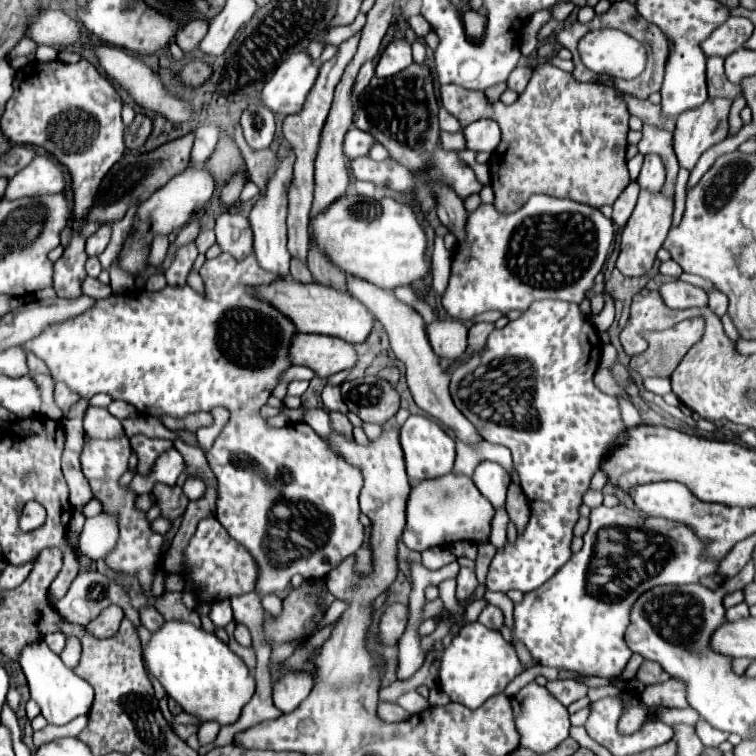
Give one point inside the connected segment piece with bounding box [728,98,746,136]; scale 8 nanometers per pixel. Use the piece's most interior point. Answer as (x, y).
(736, 124)

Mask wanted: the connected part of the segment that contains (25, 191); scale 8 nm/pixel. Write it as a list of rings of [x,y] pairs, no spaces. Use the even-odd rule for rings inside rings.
[[[44,154],[36,156],[32,164],[28,164],[22,172],[18,172],[14,178],[10,178],[10,184],[6,188],[6,198],[16,200],[24,196],[38,196],[38,194],[54,194],[62,192],[68,184],[66,180],[68,172],[54,156]]]

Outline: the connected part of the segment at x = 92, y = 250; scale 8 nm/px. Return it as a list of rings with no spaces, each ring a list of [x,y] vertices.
[[[102,224],[98,228],[98,232],[92,234],[86,240],[86,254],[88,256],[100,256],[106,250],[106,246],[110,244],[110,236],[112,236],[112,226],[110,224]]]

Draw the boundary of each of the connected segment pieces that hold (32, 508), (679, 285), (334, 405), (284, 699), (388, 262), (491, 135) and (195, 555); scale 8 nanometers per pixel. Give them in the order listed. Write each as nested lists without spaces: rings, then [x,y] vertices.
[[[28,502],[24,508],[22,508],[22,514],[20,514],[20,528],[24,532],[30,532],[30,530],[36,530],[40,528],[44,522],[46,522],[46,510],[40,502]]]
[[[674,280],[660,286],[660,296],[668,308],[690,308],[702,306],[706,300],[706,292],[692,284]]]
[[[326,384],[324,386],[324,390],[322,390],[322,402],[324,402],[326,410],[330,410],[330,412],[332,410],[334,412],[342,412],[342,414],[348,412],[348,408],[342,402],[342,396],[340,396],[340,386],[336,386],[336,384]]]
[[[306,672],[284,676],[274,688],[274,706],[282,714],[294,712],[298,704],[302,704],[302,700],[306,700],[306,696],[310,694],[310,686],[314,686],[314,682]]]
[[[348,194],[336,200],[324,214],[318,216],[318,220],[314,220],[314,234],[318,248],[326,252],[342,272],[362,276],[380,288],[394,290],[398,286],[412,286],[432,274],[432,260],[428,258],[428,236],[420,218],[408,204],[400,204],[390,196],[380,200],[366,200],[364,196]]]
[[[478,120],[466,126],[464,130],[466,146],[476,152],[492,154],[500,144],[500,128],[494,120]]]
[[[204,518],[200,520],[194,536],[190,538],[190,544],[186,548],[186,572],[194,580],[194,592],[200,602],[218,602],[224,598],[240,596],[246,592],[252,592],[256,588],[258,580],[258,564],[250,556],[242,544],[238,544],[230,534],[222,528],[222,524],[216,518]]]

